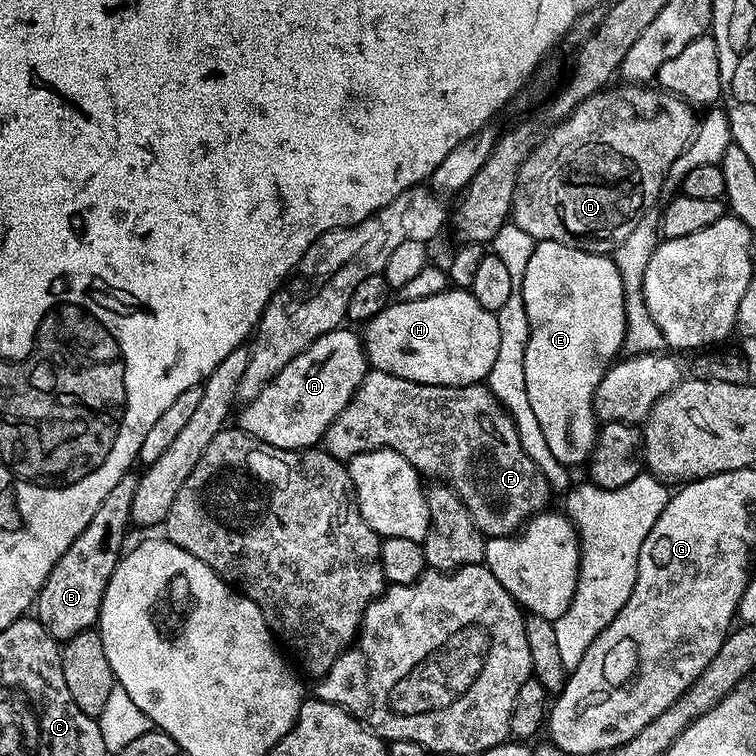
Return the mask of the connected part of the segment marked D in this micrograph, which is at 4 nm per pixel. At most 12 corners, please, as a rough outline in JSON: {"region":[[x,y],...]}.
{"region":[[584,99],[516,173],[511,223],[612,254],[661,199],[693,107]]}

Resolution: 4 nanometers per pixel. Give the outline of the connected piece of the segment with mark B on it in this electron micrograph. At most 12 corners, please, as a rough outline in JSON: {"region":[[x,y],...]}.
{"region":[[137,473],[118,478],[44,579],[34,612],[57,642],[99,621]]}

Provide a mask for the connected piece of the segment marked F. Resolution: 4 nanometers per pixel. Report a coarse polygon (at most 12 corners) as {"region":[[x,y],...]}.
{"region":[[370,370],[330,422],[341,462],[379,448],[452,488],[488,538],[549,507],[483,383]]}

